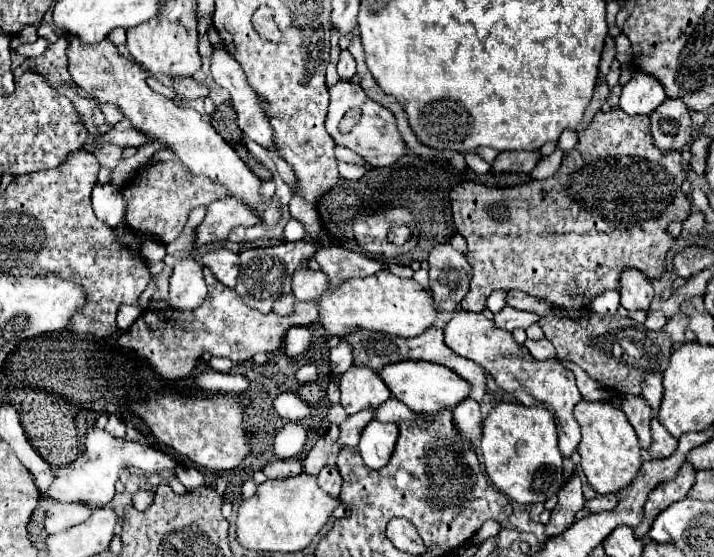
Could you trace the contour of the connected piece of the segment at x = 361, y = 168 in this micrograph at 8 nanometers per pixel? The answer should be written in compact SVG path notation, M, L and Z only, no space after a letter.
M338 163L338 171L344 179L360 179L366 173L366 163L364 165L354 165L354 163Z

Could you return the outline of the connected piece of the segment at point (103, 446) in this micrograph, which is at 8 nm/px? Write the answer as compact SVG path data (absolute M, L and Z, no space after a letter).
M96 425L88 429L84 445L86 445L86 455L88 455L86 463L80 469L74 469L74 473L66 477L56 477L46 489L44 493L46 497L64 501L64 503L82 503L86 507L98 509L98 507L106 507L112 501L114 483L122 469L138 467L138 469L144 469L146 473L158 473L158 471L174 471L178 465L168 453L162 453L158 449L144 447L140 443L132 443L126 439L114 439L108 431L98 429Z

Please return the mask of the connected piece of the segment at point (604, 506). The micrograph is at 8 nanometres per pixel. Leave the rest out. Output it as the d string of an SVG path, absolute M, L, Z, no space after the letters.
M610 493L610 495L600 495L600 497L594 497L592 501L586 501L586 503L584 503L584 507L588 507L592 513L612 511L616 505L618 505L618 499L616 499L614 493Z

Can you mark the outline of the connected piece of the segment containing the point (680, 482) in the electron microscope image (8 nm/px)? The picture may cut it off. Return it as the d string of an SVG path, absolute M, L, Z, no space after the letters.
M686 461L686 463L680 467L678 475L676 475L672 481L664 481L662 485L658 485L658 487L650 493L650 497L648 497L648 501L646 501L646 507L644 507L644 519L642 519L642 523L634 529L634 535L636 535L638 539L644 539L644 537L646 537L646 533L650 531L650 525L652 525L654 517L656 517L660 511L664 511L668 505L672 505L672 503L676 503L676 501L680 501L680 499L684 499L684 497L688 495L688 491L690 491L692 485L694 485L694 477L696 477L696 471L694 471L694 467L692 467L692 463Z

